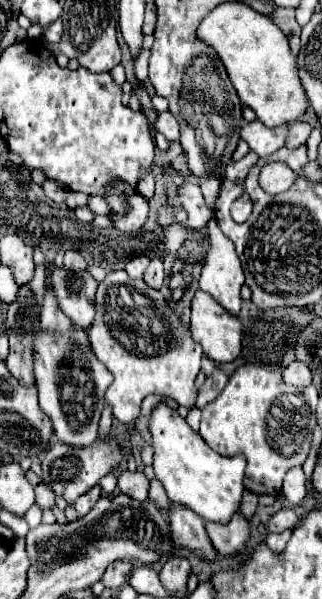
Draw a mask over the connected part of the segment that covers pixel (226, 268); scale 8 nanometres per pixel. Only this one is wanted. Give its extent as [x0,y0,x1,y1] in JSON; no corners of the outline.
[199,220,245,314]

